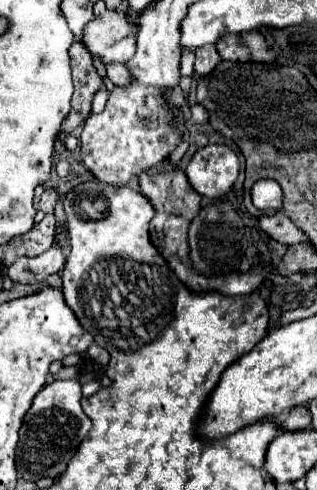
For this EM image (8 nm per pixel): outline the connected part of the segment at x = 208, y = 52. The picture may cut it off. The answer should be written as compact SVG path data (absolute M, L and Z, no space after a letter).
M205 45L203 49L197 49L195 55L197 55L197 59L195 59L195 75L201 75L201 77L211 73L221 63L221 57L219 57L215 45Z

